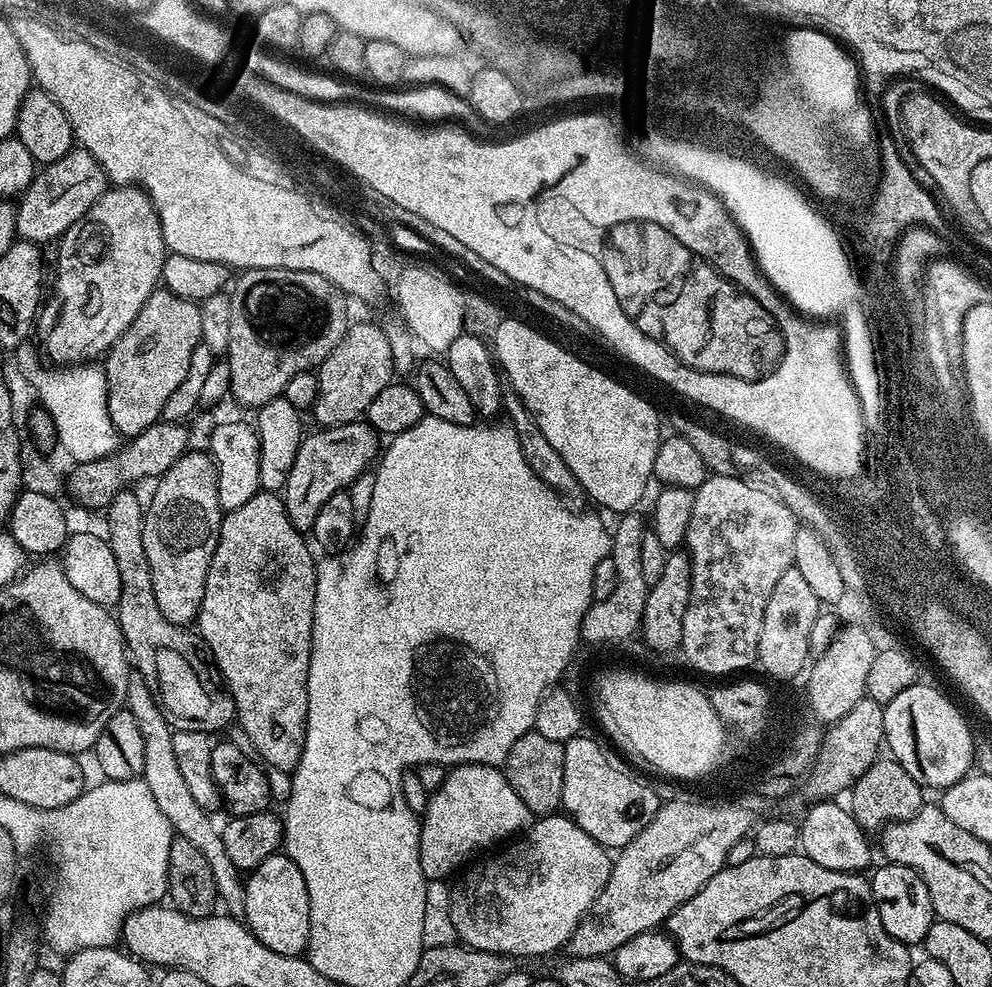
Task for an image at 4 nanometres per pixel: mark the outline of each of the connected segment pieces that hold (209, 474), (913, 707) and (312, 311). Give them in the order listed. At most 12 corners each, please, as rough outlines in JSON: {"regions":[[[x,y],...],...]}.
{"regions":[[[189,450],[146,500],[142,546],[170,622],[199,617],[222,509]],[[932,684],[884,705],[883,743],[925,789],[973,771],[964,716]],[[241,271],[230,396],[255,410],[350,323],[322,274]]]}

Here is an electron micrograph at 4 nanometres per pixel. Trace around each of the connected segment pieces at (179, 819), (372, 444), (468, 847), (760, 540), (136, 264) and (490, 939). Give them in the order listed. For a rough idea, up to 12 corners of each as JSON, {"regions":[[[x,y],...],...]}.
{"regions":[[[144,677],[126,711],[146,753],[142,779],[173,833],[214,873],[227,915],[244,920],[246,880],[174,759],[174,731]],[[367,422],[320,428],[298,446],[282,499],[311,529],[326,498],[377,459]],[[455,765],[420,820],[424,879],[529,824],[499,767]],[[709,475],[683,547],[680,648],[722,676],[756,660],[798,521]],[[108,191],[64,232],[34,325],[56,366],[99,361],[161,283],[156,208]],[[567,814],[451,886],[465,948],[513,958],[569,943],[610,878]]]}

